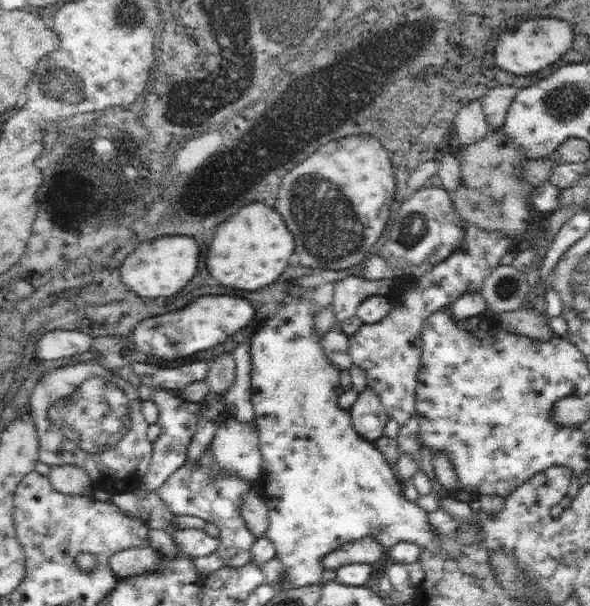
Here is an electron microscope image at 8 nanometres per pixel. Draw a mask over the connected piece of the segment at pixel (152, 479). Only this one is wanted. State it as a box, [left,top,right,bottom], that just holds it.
[140,390,201,490]

